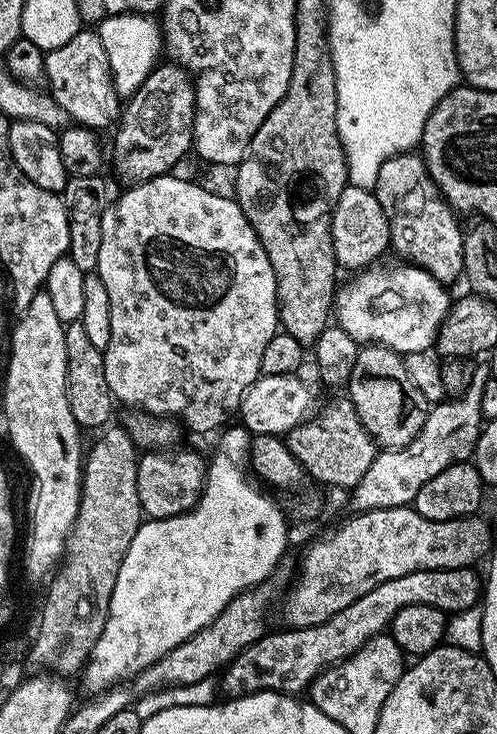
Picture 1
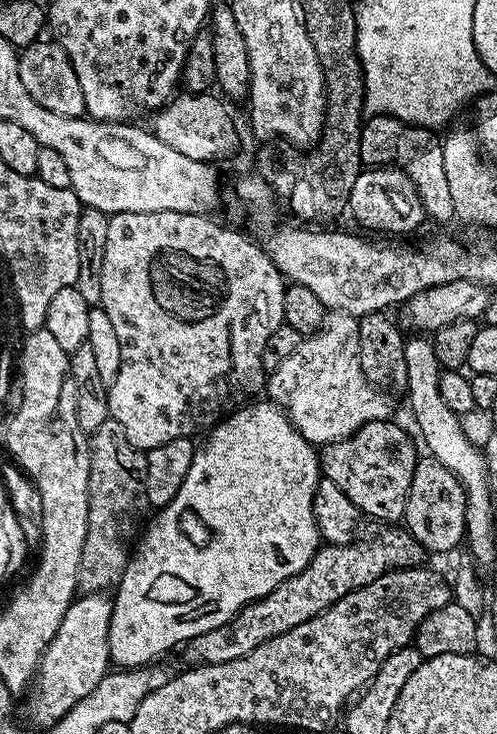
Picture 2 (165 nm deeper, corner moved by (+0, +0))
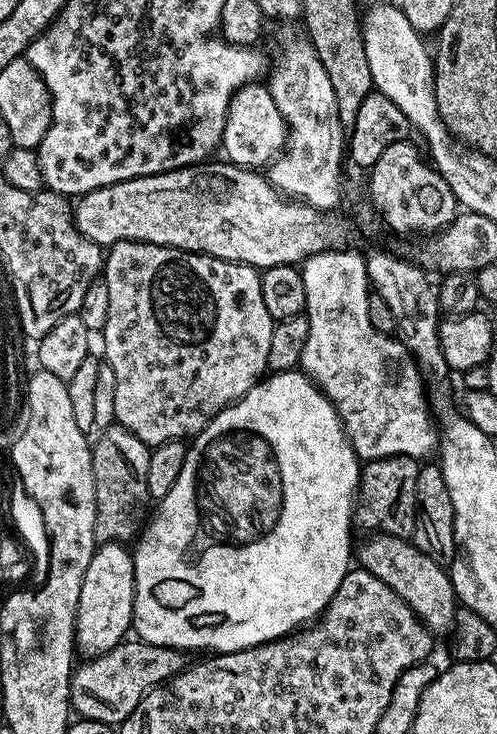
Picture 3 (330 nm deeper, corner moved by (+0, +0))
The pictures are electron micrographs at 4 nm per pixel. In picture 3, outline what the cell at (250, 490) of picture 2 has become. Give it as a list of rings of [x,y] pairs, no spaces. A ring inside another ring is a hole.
[[[300,370],[265,375],[241,400],[235,400],[233,404],[223,408],[188,444],[186,462],[182,462],[182,474],[178,474],[178,482],[174,482],[174,487],[170,489],[170,494],[166,494],[166,498],[158,501],[154,515],[139,533],[140,545],[132,552],[136,583],[132,607],[132,628],[135,635],[147,644],[181,650],[205,648],[205,653],[219,654],[280,640],[313,623],[324,611],[330,598],[334,598],[338,586],[342,586],[342,578],[350,570],[354,560],[352,524],[354,528],[354,501],[360,487],[361,467],[362,461],[348,441],[344,423],[340,421],[335,406],[310,377]]]

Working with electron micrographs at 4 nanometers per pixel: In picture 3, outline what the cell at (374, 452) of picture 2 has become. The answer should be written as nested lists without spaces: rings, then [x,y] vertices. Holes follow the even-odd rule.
[[[391,456],[367,461],[360,470],[358,524],[369,533],[411,537],[416,530],[416,487],[421,461],[414,456]]]

